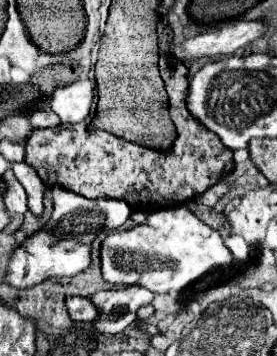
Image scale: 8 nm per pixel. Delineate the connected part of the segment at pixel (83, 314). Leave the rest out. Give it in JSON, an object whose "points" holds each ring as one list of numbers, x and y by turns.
{"points":[[70,297,68,299,68,311,74,321,92,321,96,319,96,305,90,297]]}

